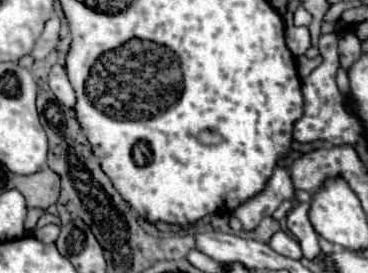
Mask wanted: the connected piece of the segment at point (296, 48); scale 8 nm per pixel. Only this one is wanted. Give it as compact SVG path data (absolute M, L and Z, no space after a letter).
M289 27L287 33L285 33L285 39L287 39L287 47L289 51L299 57L307 51L307 39L309 39L309 31L307 27Z

